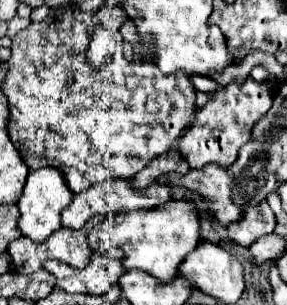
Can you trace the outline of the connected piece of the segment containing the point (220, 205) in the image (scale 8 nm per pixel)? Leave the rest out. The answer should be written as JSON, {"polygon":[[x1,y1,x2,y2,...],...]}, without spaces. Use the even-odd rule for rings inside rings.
{"polygon":[[207,164,173,180,175,184,187,186,197,194,207,196,211,200,211,210,215,212,221,224,229,224,241,218,241,210,231,196,233,174,229,174,229,168,223,168,219,164]]}

